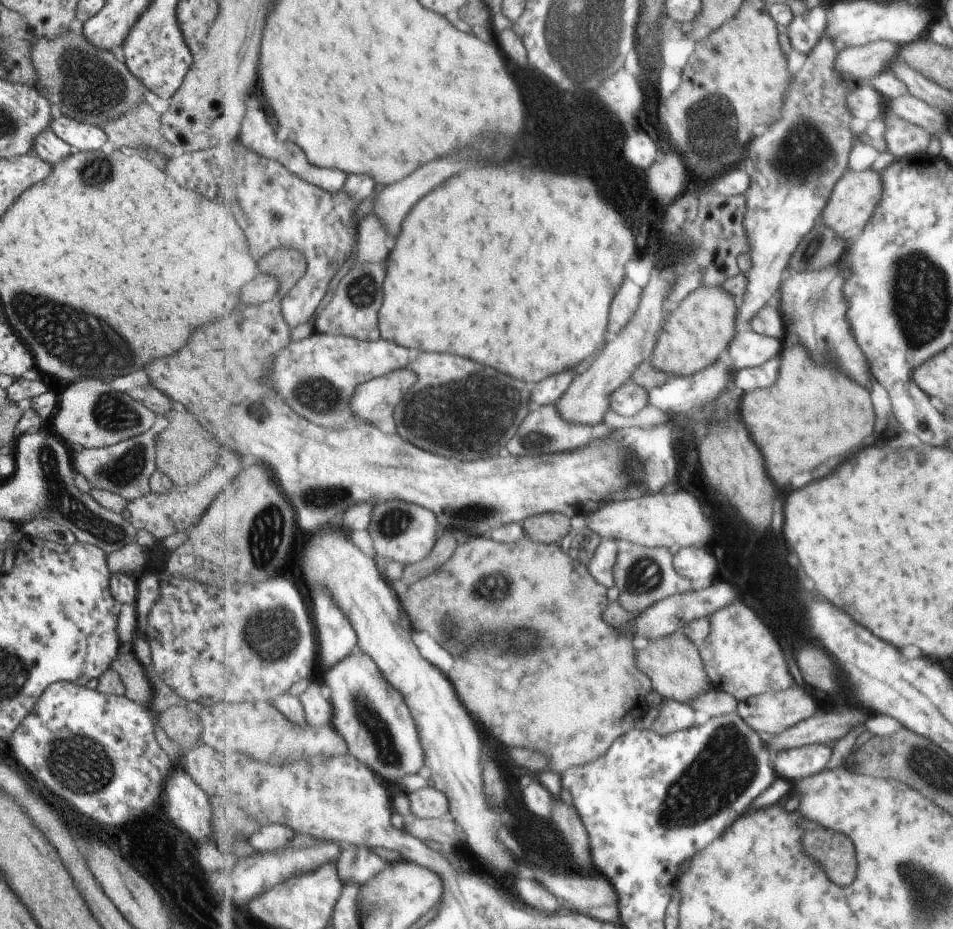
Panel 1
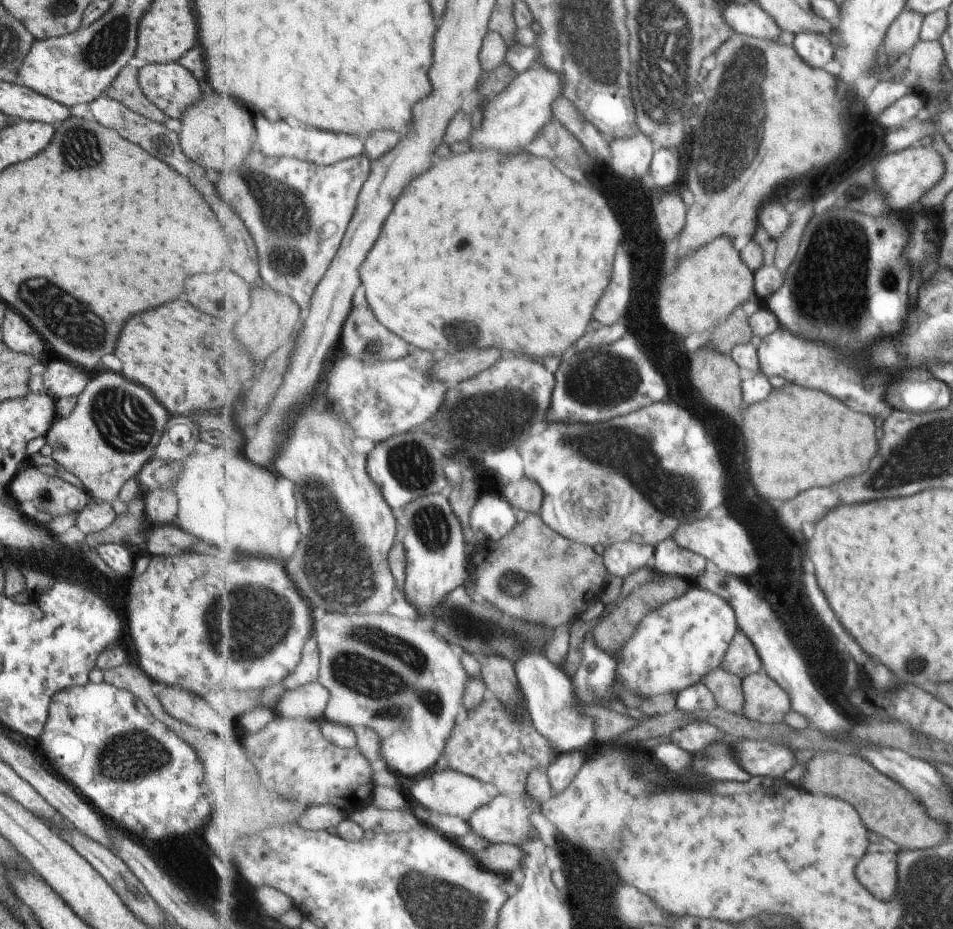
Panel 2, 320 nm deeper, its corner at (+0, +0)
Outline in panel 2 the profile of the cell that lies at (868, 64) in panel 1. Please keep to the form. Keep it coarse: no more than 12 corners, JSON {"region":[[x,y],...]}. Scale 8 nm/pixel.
{"region":[[903,9],[884,38],[884,52],[899,58],[918,41],[922,14]]}

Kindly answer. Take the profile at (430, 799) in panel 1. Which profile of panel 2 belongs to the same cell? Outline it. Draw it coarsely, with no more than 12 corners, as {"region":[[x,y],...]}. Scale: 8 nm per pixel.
{"region":[[441,767],[411,787],[417,804],[469,820],[493,800],[486,782]]}

